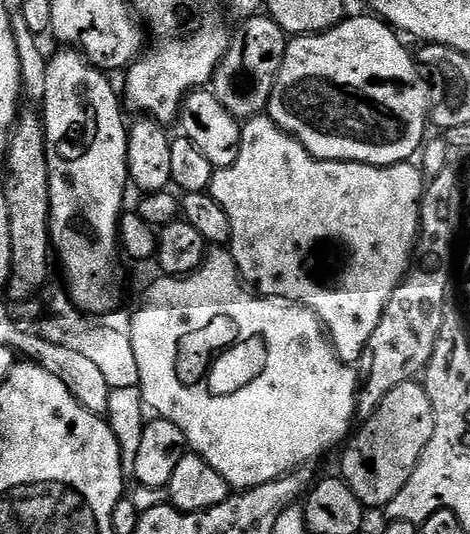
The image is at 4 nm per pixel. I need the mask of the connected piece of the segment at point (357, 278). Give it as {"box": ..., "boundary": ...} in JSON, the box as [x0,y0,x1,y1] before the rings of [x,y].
{"box":[208,113,424,365],"boundary":[[[263,113],[242,123],[240,157],[236,157],[232,165],[215,170],[208,194],[217,201],[220,209],[224,209],[224,213],[228,213],[228,221],[232,221],[232,237],[228,250],[243,280],[263,296],[285,299],[288,303],[296,303],[314,312],[326,328],[326,334],[334,344],[335,353],[342,358],[343,363],[354,365],[361,355],[363,358],[367,354],[372,333],[376,333],[376,325],[380,325],[392,293],[406,278],[407,271],[411,270],[414,245],[418,242],[418,214],[422,208],[423,190],[424,176],[413,162],[397,163],[391,167],[373,167],[367,163],[339,163],[332,159],[318,159],[315,155],[310,155],[308,149],[300,145],[300,141],[293,139],[288,132],[281,131],[270,120],[269,114]]]}

